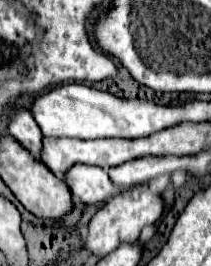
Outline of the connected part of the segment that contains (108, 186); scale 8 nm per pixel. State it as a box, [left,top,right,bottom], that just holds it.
[67,165,119,205]

